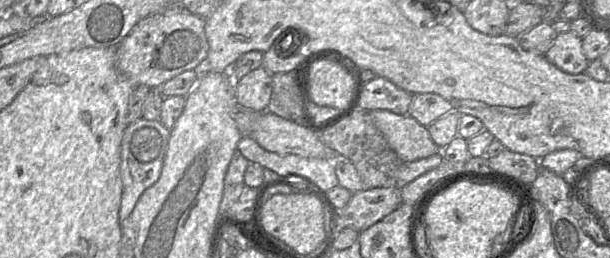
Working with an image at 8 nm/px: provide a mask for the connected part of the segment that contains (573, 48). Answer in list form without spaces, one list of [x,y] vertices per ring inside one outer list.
[[[570,30],[557,34],[544,55],[549,62],[569,74],[584,73],[590,62],[583,53],[582,38]]]

